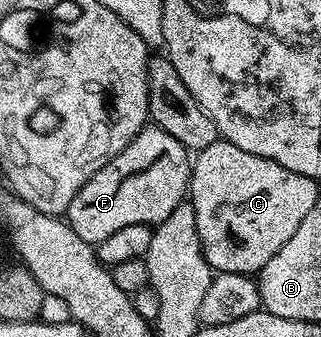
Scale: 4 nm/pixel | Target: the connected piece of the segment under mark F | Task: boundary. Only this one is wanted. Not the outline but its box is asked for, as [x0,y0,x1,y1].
[65,127,193,247]

